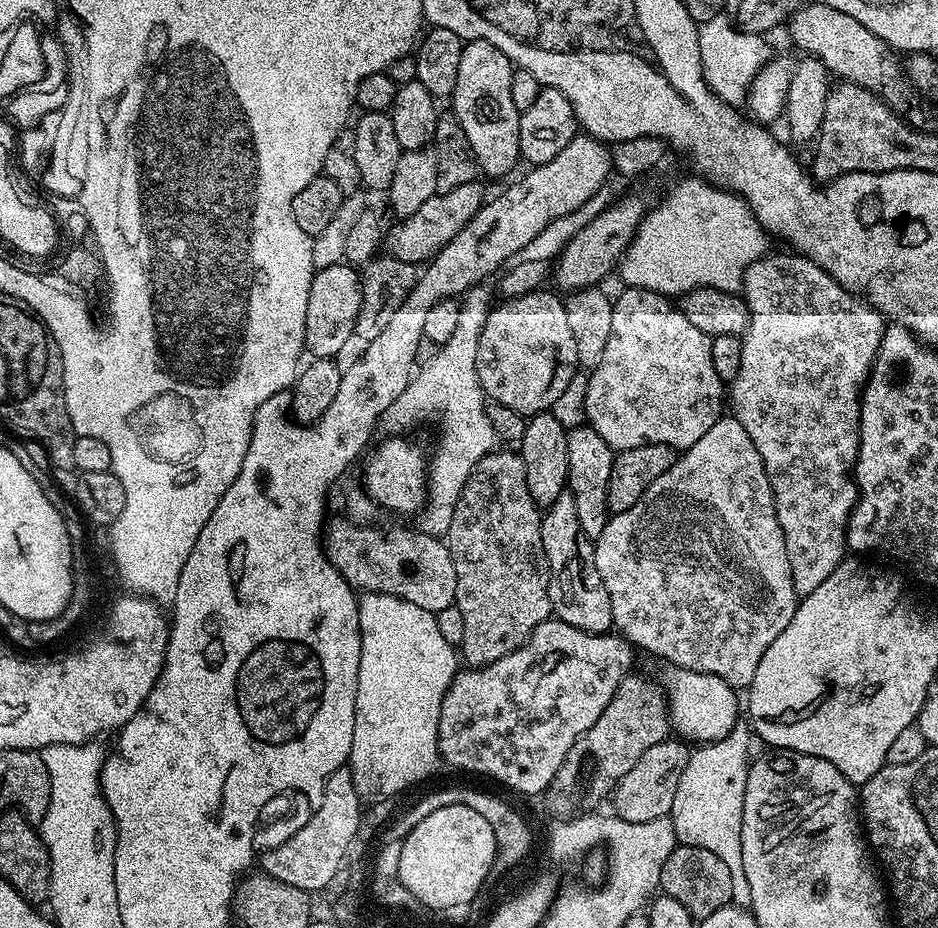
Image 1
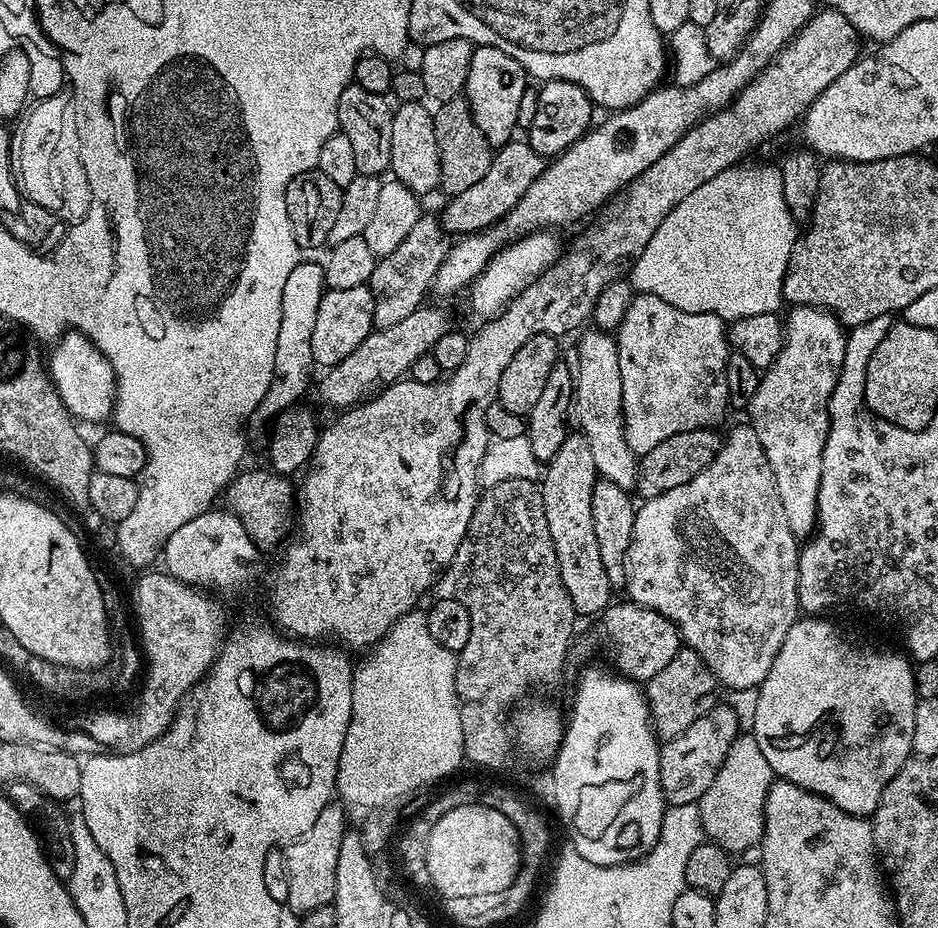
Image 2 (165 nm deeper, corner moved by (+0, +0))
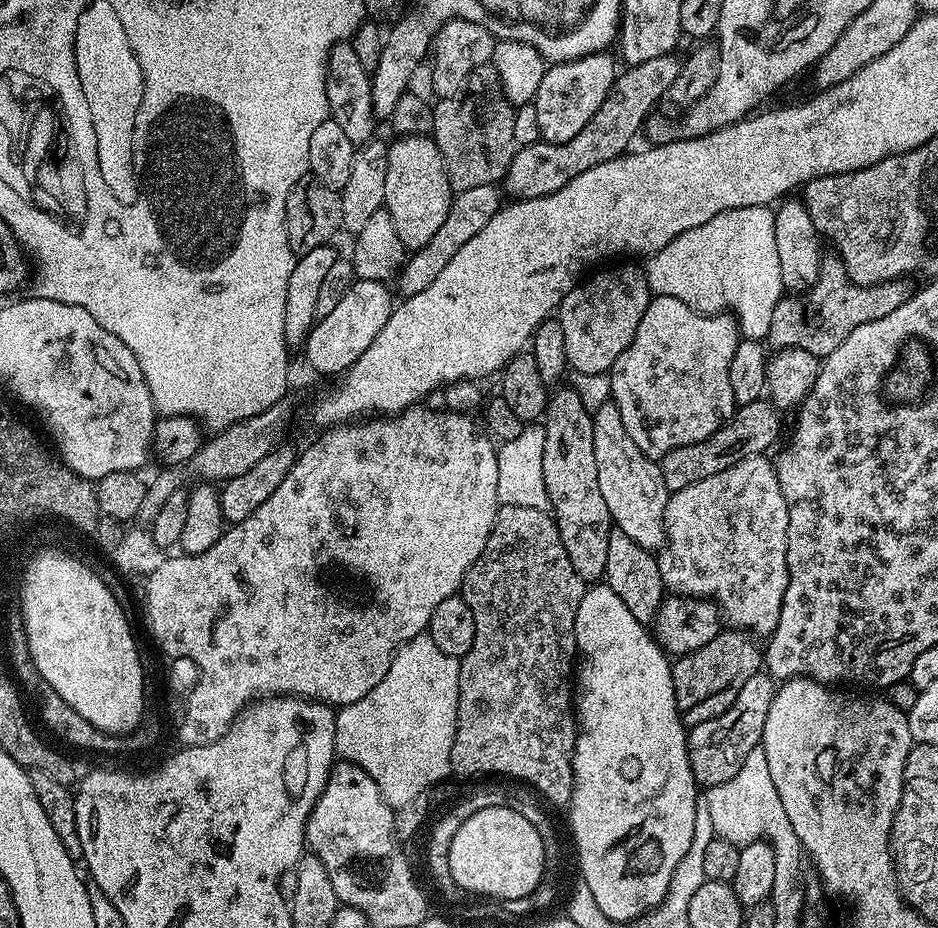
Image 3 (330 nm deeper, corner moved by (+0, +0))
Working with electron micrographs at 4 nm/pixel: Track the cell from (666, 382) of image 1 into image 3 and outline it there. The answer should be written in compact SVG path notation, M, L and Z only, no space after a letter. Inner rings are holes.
M653 295L646 306L646 312L642 320L638 323L638 330L634 333L633 341L626 346L626 350L618 355L618 362L614 362L610 373L610 383L612 385L611 399L618 406L618 414L622 414L622 422L626 430L630 433L630 438L638 442L638 450L642 450L647 456L659 458L674 450L678 446L690 446L690 442L702 442L714 434L736 411L738 405L734 402L734 390L730 390L730 358L734 358L734 350L738 342L742 339L740 326L735 316L731 314L705 314L695 312L690 306L678 302L678 298L669 296Z

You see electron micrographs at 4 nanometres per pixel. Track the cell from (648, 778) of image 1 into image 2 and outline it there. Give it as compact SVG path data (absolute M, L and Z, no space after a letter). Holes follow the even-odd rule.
M718 702L709 712L702 714L702 718L698 718L698 722L694 722L694 726L682 730L682 734L678 734L672 740L663 741L660 750L660 785L664 791L665 801L669 805L695 804L700 801L706 794L706 790L710 790L710 786L726 758L726 750L730 750L734 738L741 735L741 732L740 719L734 714L734 710L727 702Z

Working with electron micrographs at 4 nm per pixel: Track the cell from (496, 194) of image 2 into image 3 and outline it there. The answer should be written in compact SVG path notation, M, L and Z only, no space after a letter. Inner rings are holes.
M669 54L625 67L612 83L612 89L606 94L594 118L590 118L590 122L586 122L586 126L582 126L582 130L578 130L578 134L574 134L570 142L541 142L517 147L502 181L503 191L507 195L509 192L513 201L549 196L562 190L566 182L578 178L578 174L625 155L633 147L632 139L635 138L636 131L639 128L641 131L648 117L653 115L655 108L652 107L656 103L659 105L666 90L674 86L674 78L680 76L681 63L679 55L676 57L676 54Z

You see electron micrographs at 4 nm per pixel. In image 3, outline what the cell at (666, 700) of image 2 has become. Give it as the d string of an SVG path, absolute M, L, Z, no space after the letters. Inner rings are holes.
M721 630L716 637L706 646L701 646L690 654L679 657L672 664L672 681L674 682L674 698L676 708L680 712L680 720L689 729L698 726L702 722L710 722L710 718L718 718L726 714L726 710L732 708L734 698L738 698L742 686L746 686L746 681L762 668L762 648L756 645L757 641L749 633L743 630Z

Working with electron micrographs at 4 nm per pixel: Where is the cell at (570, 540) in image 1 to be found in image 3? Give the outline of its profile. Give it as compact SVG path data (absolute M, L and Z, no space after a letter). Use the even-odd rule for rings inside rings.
M557 387L549 395L548 407L544 410L542 427L546 434L546 447L542 449L542 478L546 478L550 512L562 538L562 546L566 546L570 566L574 566L574 574L578 574L578 578L586 582L596 582L603 577L606 570L606 553L614 525L610 510L606 510L606 501L602 499L602 490L598 487L598 466L594 463L592 413L582 404L575 387L564 387Z

